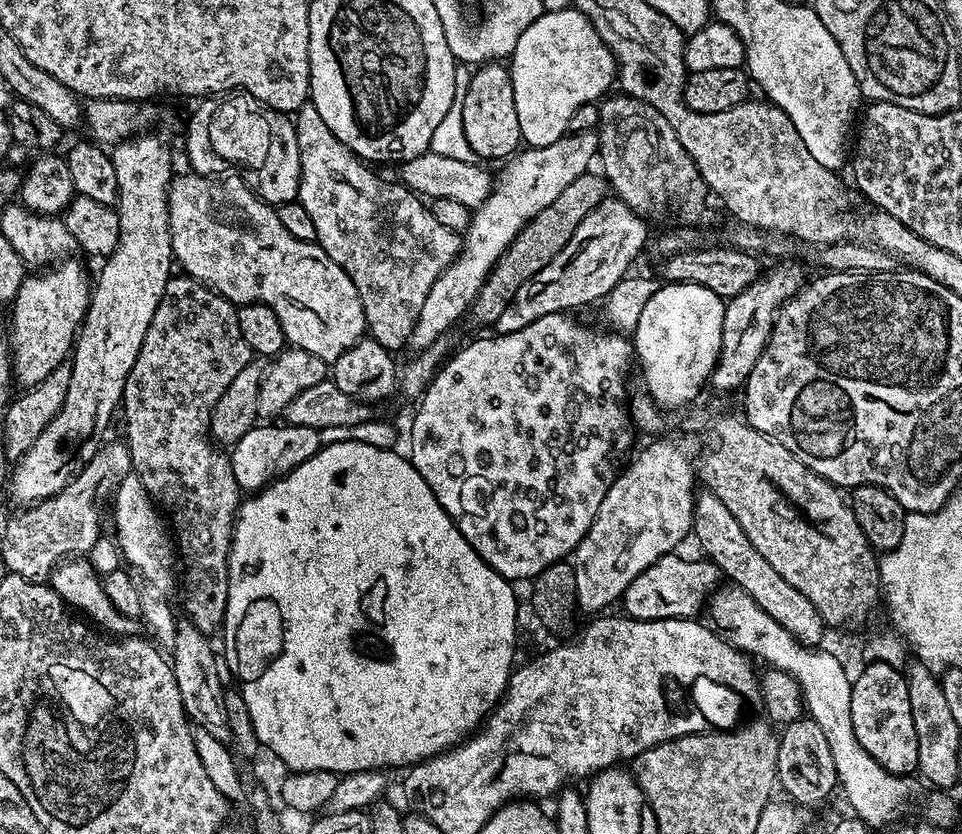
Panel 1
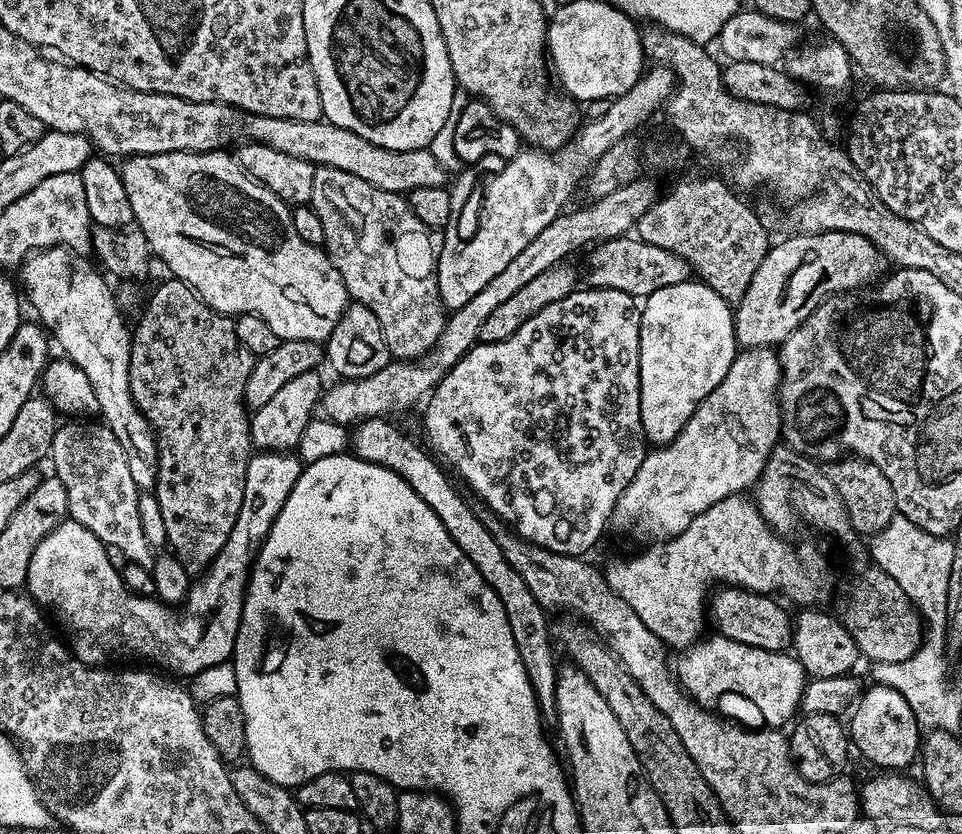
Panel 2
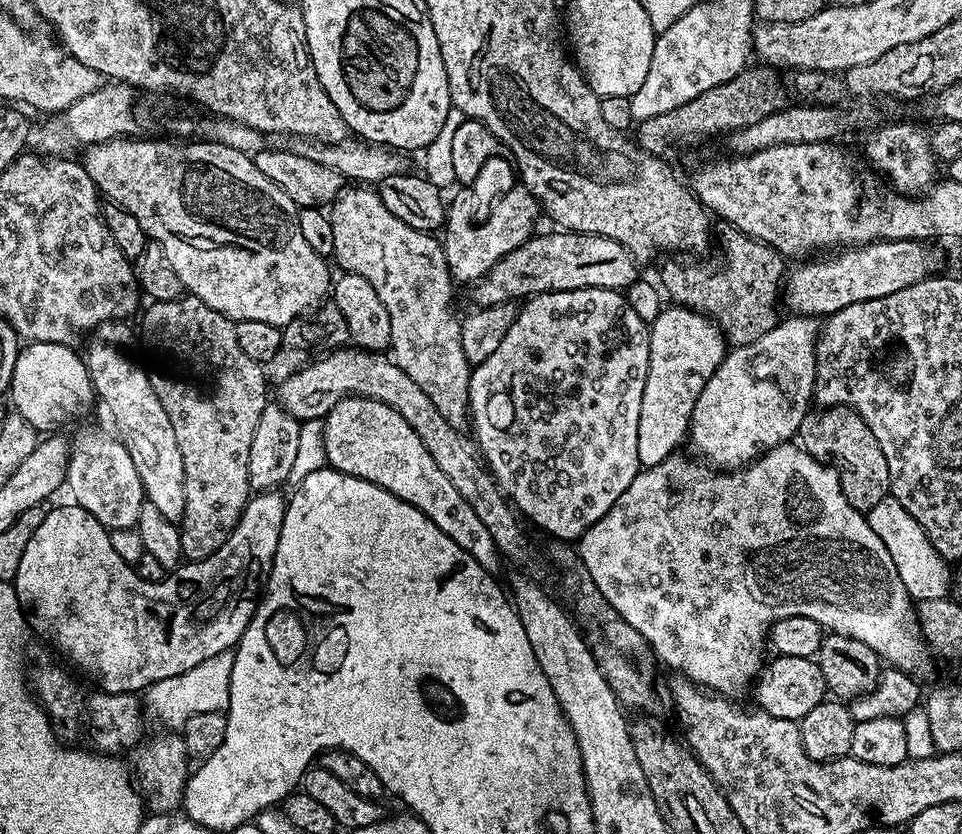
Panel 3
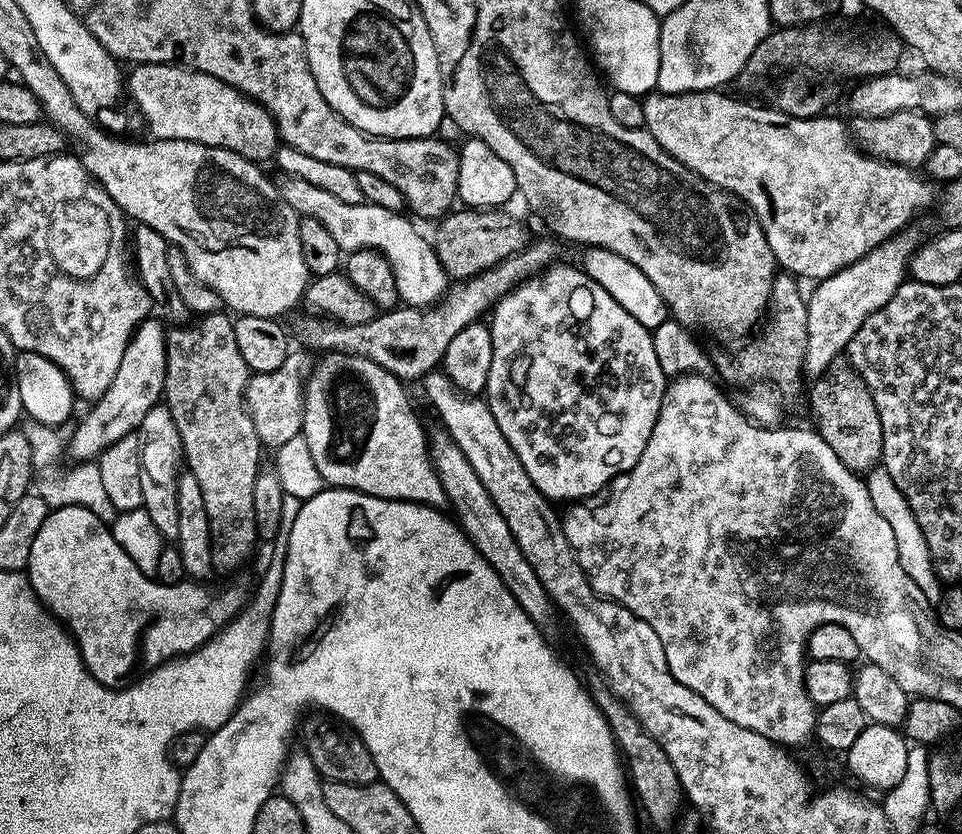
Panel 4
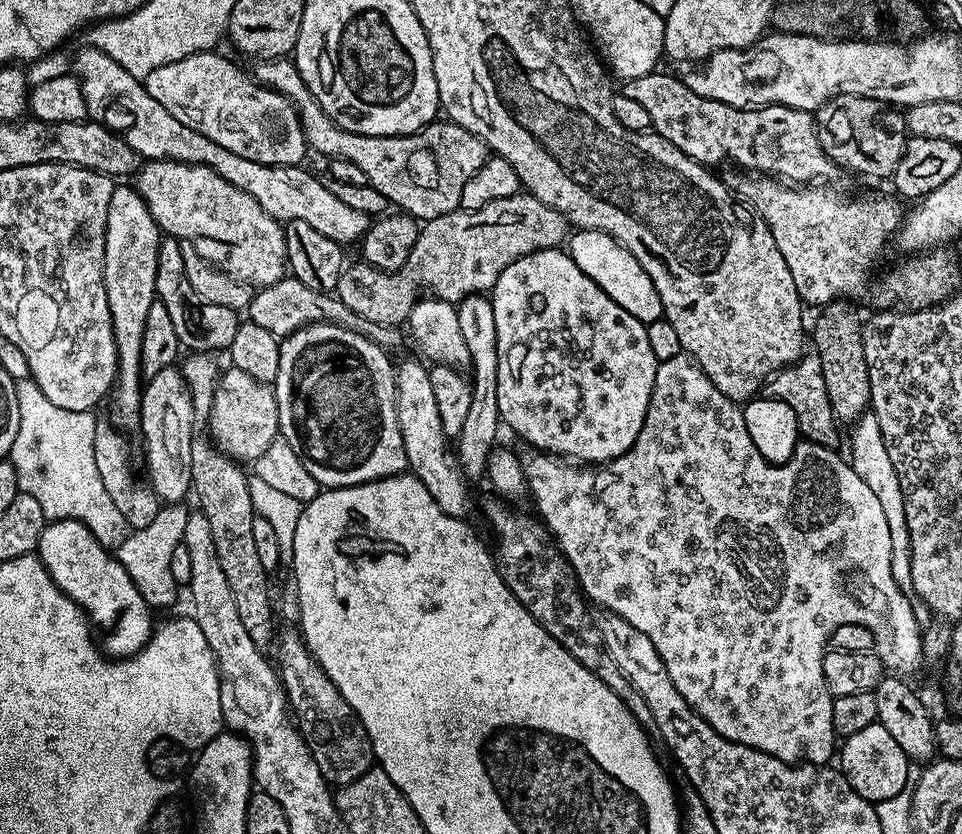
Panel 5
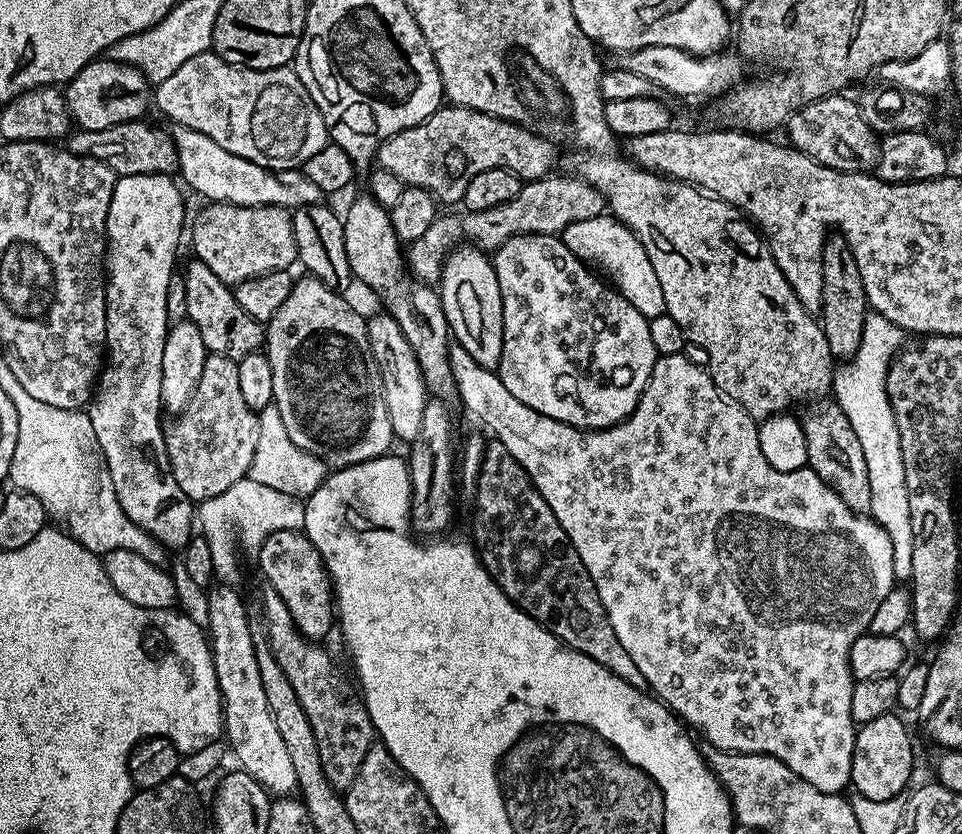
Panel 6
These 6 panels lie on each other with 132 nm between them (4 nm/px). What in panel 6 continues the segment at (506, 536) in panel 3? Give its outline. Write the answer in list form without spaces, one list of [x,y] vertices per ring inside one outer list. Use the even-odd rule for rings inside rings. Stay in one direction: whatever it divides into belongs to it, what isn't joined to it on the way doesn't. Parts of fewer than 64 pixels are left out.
[[[208,355],[202,366],[202,378],[198,378],[198,386],[190,402],[173,420],[176,421],[164,428],[168,461],[178,486],[182,486],[182,494],[186,494],[189,500],[201,502],[214,498],[247,477],[256,449],[258,416],[248,409],[242,399],[242,390],[238,386],[237,361],[228,356]]]

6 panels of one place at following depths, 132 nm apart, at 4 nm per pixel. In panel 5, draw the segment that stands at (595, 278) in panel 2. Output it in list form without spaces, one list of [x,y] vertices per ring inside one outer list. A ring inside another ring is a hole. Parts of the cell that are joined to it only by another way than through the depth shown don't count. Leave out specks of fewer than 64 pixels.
[[[285,278],[273,284],[263,285],[253,295],[252,301],[248,303],[246,315],[248,315],[247,319],[251,323],[270,330],[270,334],[274,334],[277,338],[294,334],[298,329],[304,328],[308,324],[323,324],[327,322],[329,324],[337,324],[343,328],[349,328],[363,336],[369,336],[375,344],[379,344],[385,350],[393,350],[392,348],[396,348],[400,344],[401,329],[399,327],[370,322],[366,318],[354,314],[354,310],[347,308],[340,301],[339,296],[319,292],[318,290],[310,290],[310,286],[298,282],[295,278]]]

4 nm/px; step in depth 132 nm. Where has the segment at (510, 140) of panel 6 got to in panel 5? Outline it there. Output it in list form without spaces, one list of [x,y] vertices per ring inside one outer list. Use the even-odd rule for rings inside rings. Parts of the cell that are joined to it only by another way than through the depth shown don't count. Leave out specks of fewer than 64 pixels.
[[[291,59],[265,60],[255,65],[254,76],[259,83],[266,84],[275,92],[281,92],[296,107],[305,145],[329,161],[354,162],[362,169],[368,183],[385,196],[389,205],[396,204],[401,213],[417,222],[433,220],[442,214],[450,214],[460,208],[462,186],[478,174],[488,160],[490,149],[470,130],[451,122],[425,124],[418,132],[408,136],[363,136],[340,128],[318,106],[314,94],[302,82],[295,63]]]

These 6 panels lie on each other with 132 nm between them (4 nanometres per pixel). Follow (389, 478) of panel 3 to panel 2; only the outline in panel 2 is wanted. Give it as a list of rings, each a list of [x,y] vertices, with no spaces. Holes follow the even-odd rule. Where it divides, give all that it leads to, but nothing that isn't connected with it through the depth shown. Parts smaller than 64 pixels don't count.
[[[388,418],[359,421],[350,432],[351,451],[366,462],[374,462],[378,466],[386,466],[386,470],[394,470],[394,474],[410,482],[414,494],[418,494],[418,498],[422,498],[422,502],[426,502],[426,506],[430,506],[430,510],[438,514],[442,526],[446,526],[446,534],[450,534],[450,538],[458,542],[462,554],[466,554],[466,558],[470,558],[470,562],[478,566],[478,574],[486,578],[494,594],[498,594],[502,602],[502,610],[506,610],[506,622],[510,622],[510,634],[514,634],[514,646],[518,646],[518,658],[522,658],[522,666],[526,668],[526,678],[530,680],[530,686],[536,695],[536,705],[540,707],[545,725],[555,725],[558,663],[556,664],[556,656],[552,653],[554,641],[550,635],[549,613],[540,605],[538,598],[530,594],[530,586],[522,582],[522,574],[518,574],[518,570],[514,570],[514,566],[506,562],[506,554],[502,554],[502,546],[494,542],[494,534],[486,530],[486,526],[480,521],[477,509],[472,509],[464,501],[463,494],[452,485],[453,477],[445,471],[441,461],[427,447],[419,448],[410,437],[403,436],[391,424],[392,422]]]

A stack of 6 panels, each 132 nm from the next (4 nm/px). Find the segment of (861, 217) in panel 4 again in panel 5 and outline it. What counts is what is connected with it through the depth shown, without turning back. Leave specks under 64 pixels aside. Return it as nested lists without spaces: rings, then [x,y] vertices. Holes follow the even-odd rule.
[[[653,70],[642,74],[642,78],[623,81],[622,94],[626,98],[634,98],[634,102],[647,110],[652,123],[651,131],[666,138],[666,142],[678,146],[678,150],[682,150],[682,154],[686,154],[691,160],[697,160],[705,166],[716,166],[712,164],[724,164],[727,160],[733,160],[737,169],[774,176],[785,182],[816,182],[819,176],[828,176],[834,172],[832,160],[822,148],[822,142],[818,142],[813,113],[777,104],[768,104],[764,108],[726,106],[726,102],[714,102],[710,98],[702,98],[702,94],[694,94],[694,90],[690,90],[690,86],[686,86],[679,75],[671,76],[668,72],[660,71]]]

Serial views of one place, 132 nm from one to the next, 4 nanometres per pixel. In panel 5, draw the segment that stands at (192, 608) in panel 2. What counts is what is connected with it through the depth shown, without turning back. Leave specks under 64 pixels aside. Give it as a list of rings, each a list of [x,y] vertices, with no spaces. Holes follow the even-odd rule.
[[[54,520],[45,523],[40,535],[38,555],[46,566],[52,583],[57,584],[78,607],[83,608],[85,616],[97,629],[100,627],[104,631],[104,637],[99,637],[98,644],[105,656],[127,658],[135,656],[146,646],[154,631],[154,623],[152,624],[154,609],[147,604],[138,587],[131,581],[126,566],[109,549],[100,545],[98,538],[85,524],[77,520]]]

